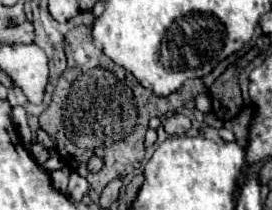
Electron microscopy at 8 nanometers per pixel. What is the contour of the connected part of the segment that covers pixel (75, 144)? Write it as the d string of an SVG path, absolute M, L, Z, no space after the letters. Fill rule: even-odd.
M77 24L65 34L65 56L67 70L59 78L51 104L39 116L39 124L51 136L61 162L73 172L85 176L93 190L101 194L109 180L125 176L141 166L141 160L145 158L143 140L149 118L163 116L167 112L167 102L169 108L181 106L181 90L171 98L159 98L153 92L145 90L127 70L109 60L101 50L97 50L95 54L91 30L83 24ZM93 154L105 160L103 170L99 170L97 174L87 170L87 160Z

